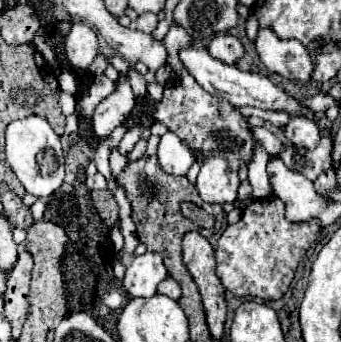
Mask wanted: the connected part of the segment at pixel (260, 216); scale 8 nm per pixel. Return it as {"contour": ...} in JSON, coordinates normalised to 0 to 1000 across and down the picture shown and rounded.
{"contour":[[[783,576],[742,588],[701,652],[672,658],[636,711],[636,810],[654,839],[695,868],[760,868],[771,880],[806,880],[848,845],[865,787],[912,711],[935,693],[935,652],[848,652],[836,640],[836,605],[818,582]]]}

